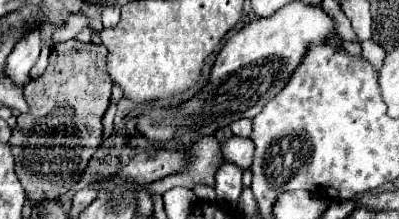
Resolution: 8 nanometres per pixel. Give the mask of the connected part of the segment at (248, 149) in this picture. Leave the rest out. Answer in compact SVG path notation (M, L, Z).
M230 137L222 145L224 161L232 161L242 169L248 169L252 165L252 153L254 153L254 145L250 137Z

